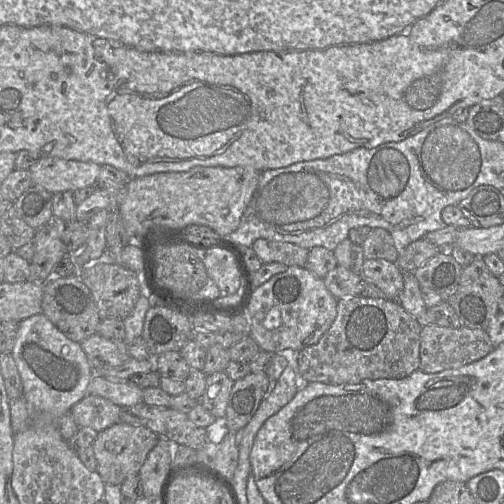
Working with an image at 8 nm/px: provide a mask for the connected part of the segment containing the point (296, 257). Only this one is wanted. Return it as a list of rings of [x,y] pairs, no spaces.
[[[259,238],[252,249],[263,264],[279,262],[286,266],[305,267],[309,250],[289,242]]]

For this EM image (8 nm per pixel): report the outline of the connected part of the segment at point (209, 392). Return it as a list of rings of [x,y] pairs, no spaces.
[[[225,371],[215,372],[207,376],[206,385],[199,403],[215,418],[225,417],[230,391],[234,381]]]

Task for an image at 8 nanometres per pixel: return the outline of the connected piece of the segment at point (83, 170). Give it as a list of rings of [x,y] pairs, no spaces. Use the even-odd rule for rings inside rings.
[[[49,157],[40,158],[27,170],[34,186],[55,194],[96,185],[100,169],[95,162]]]

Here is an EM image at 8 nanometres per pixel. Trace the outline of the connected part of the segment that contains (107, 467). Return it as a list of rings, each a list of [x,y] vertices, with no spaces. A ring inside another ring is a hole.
[[[118,422],[98,432],[92,447],[97,461],[96,471],[105,484],[121,485],[131,474],[137,474],[149,452],[155,447],[159,435],[147,427]]]

